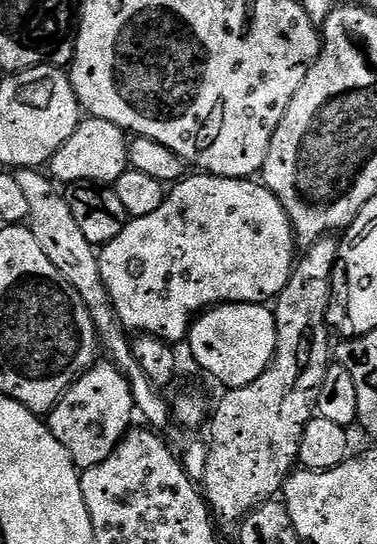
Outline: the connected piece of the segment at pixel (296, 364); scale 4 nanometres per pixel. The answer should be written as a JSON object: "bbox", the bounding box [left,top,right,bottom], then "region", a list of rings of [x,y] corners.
{"bbox":[204,238,339,528],"region":[[[334,238],[318,240],[301,253],[295,263],[294,273],[288,278],[288,286],[278,295],[273,305],[276,322],[276,351],[274,360],[248,386],[223,391],[218,409],[213,409],[209,421],[208,466],[204,481],[204,495],[211,513],[219,525],[226,528],[241,525],[261,504],[271,503],[274,496],[283,491],[286,477],[295,471],[298,464],[300,442],[308,422],[314,419],[320,398],[320,386],[324,386],[324,374],[328,374],[332,363],[332,343],[326,329],[326,315],[330,312],[330,283],[334,280],[334,267],[339,267],[339,241]]]}

